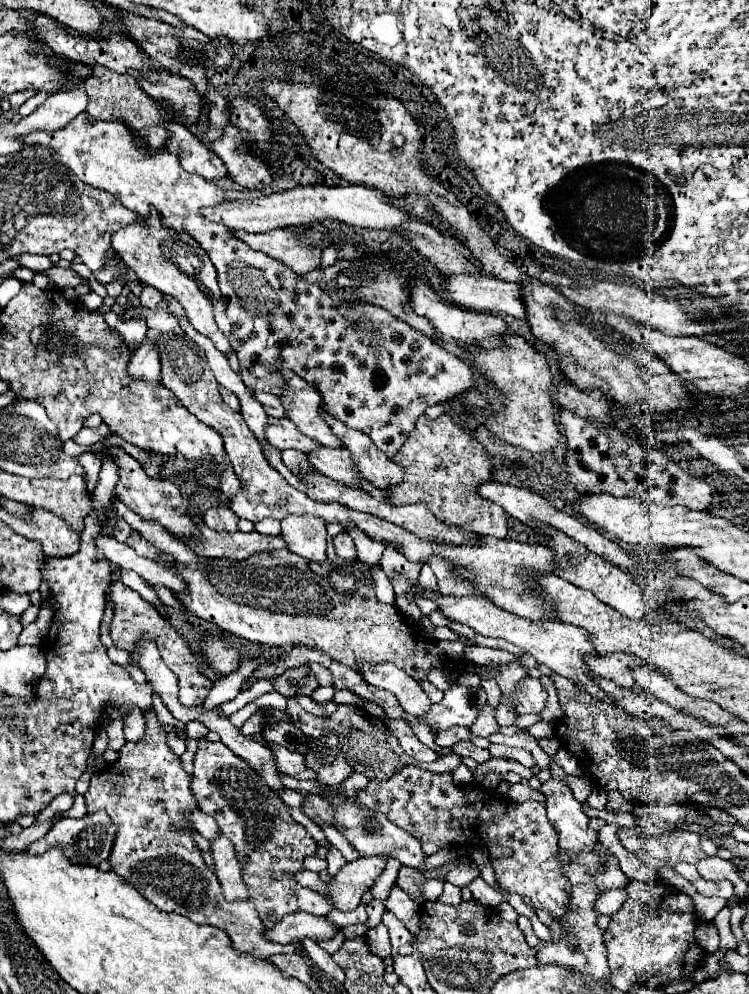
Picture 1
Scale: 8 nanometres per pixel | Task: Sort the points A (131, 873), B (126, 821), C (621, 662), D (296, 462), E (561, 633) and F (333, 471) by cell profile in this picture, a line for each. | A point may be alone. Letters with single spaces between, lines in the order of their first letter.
A B
C
D
E
F

